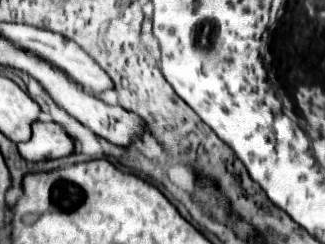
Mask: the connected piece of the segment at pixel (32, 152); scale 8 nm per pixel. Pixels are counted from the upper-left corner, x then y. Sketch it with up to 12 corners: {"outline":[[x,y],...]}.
{"outline":[[34,122],[20,142],[32,162],[74,152],[74,140],[56,122]]}

